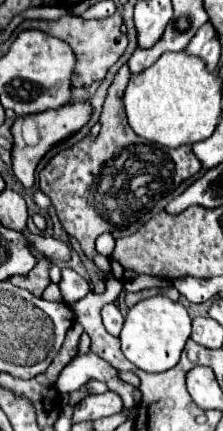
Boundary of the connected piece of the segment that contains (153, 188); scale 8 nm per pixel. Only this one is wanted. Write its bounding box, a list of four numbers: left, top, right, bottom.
[40,65,202,259]

